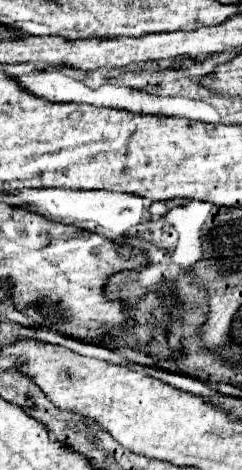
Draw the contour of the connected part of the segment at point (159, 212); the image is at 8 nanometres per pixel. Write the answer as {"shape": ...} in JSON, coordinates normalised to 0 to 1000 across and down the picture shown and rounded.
{"shape":[[[719,421],[719,426],[669,426],[669,430],[628,430],[628,438],[620,438],[620,455],[628,455],[628,464],[661,464],[661,460],[678,460],[702,443],[719,443],[719,438],[752,438],[769,426],[760,421]]]}

